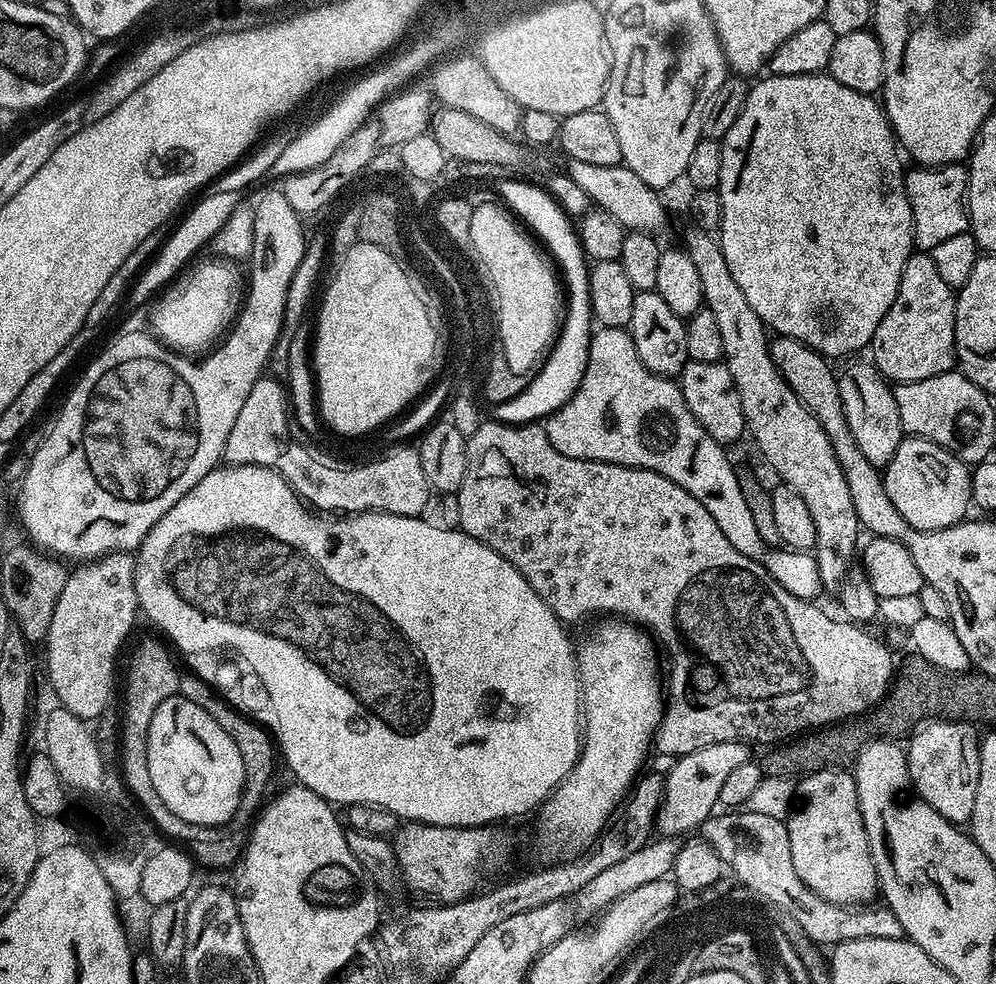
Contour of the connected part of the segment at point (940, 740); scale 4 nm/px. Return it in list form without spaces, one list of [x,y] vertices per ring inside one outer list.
[[[940,722],[932,736],[925,740],[909,739],[906,744],[908,773],[912,787],[942,818],[951,824],[964,826],[971,821],[974,810],[974,794],[978,794],[978,770],[980,769],[980,742],[977,729],[967,722]]]

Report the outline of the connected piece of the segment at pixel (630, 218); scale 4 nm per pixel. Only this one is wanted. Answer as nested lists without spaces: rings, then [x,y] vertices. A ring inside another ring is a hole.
[[[565,159],[562,168],[563,175],[574,178],[578,186],[588,195],[589,201],[599,211],[614,214],[618,222],[625,230],[634,232],[659,233],[659,228],[668,220],[668,212],[660,201],[661,193],[657,189],[646,186],[634,170],[624,167],[623,163],[614,166],[593,166],[590,162],[578,162],[577,160]]]

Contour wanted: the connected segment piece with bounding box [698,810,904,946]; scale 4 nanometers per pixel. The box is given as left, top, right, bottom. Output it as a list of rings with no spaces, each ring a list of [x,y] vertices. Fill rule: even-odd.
[[[728,810],[723,814],[725,816],[709,816],[699,826],[699,835],[716,851],[721,865],[732,867],[733,874],[737,876],[735,879],[741,885],[762,894],[773,909],[790,914],[814,943],[835,946],[862,938],[898,940],[904,936],[902,922],[894,918],[883,902],[872,902],[867,906],[841,906],[814,894],[814,890],[798,878],[798,870],[794,870],[794,858],[790,858],[790,834],[785,821],[747,810]]]

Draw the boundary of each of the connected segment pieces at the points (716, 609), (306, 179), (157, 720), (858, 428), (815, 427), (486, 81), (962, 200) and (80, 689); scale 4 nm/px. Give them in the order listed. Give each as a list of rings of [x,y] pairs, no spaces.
[[[499,422],[481,423],[480,429],[473,436],[467,437],[468,441],[468,465],[466,466],[466,478],[462,482],[460,491],[455,493],[456,512],[460,515],[459,531],[466,533],[470,538],[474,538],[478,542],[482,542],[486,546],[490,546],[490,550],[494,550],[494,554],[502,554],[502,558],[506,558],[506,562],[510,562],[510,566],[514,566],[522,574],[522,578],[526,578],[526,582],[530,582],[530,586],[534,590],[534,594],[538,594],[538,598],[542,598],[542,602],[546,602],[546,606],[550,606],[550,610],[565,625],[571,626],[579,620],[584,620],[587,616],[596,616],[595,618],[623,618],[625,621],[631,622],[644,629],[649,633],[657,645],[664,647],[664,652],[668,655],[668,676],[666,672],[666,707],[664,716],[660,719],[660,724],[656,727],[656,735],[654,737],[655,751],[660,751],[664,756],[672,756],[671,758],[679,758],[684,755],[693,754],[702,747],[714,746],[715,743],[734,742],[735,740],[751,742],[753,745],[764,744],[763,746],[772,746],[777,742],[787,741],[789,738],[795,738],[809,730],[815,730],[825,726],[831,726],[837,722],[848,722],[861,712],[867,713],[876,707],[881,700],[888,694],[888,689],[894,679],[894,664],[892,668],[892,657],[894,652],[888,647],[883,639],[874,637],[868,633],[863,627],[857,626],[851,622],[845,622],[843,619],[831,620],[822,609],[819,603],[811,600],[799,600],[794,598],[794,594],[790,594],[778,582],[774,582],[766,569],[760,565],[757,560],[746,558],[746,554],[738,554],[738,550],[734,550],[734,546],[730,546],[726,534],[722,534],[722,526],[718,526],[718,522],[714,522],[714,518],[710,514],[710,510],[706,510],[706,506],[702,506],[702,502],[698,502],[698,498],[694,498],[694,494],[690,494],[686,490],[682,490],[682,486],[678,486],[678,482],[670,482],[670,478],[662,478],[662,474],[651,472],[645,468],[627,468],[621,464],[607,464],[606,462],[598,462],[597,460],[579,460],[578,458],[566,458],[566,454],[558,454],[558,450],[554,450],[554,446],[550,446],[550,438],[546,434],[546,430],[536,422],[531,424],[502,424]]]
[[[369,118],[362,126],[358,126],[358,130],[354,130],[354,134],[350,134],[350,138],[346,138],[346,142],[342,142],[342,146],[338,146],[338,150],[334,150],[334,154],[330,154],[330,158],[326,158],[326,162],[308,172],[295,172],[293,176],[283,177],[282,191],[286,202],[290,202],[297,214],[316,212],[326,207],[336,195],[340,196],[353,183],[364,167],[373,163],[380,147],[380,121]]]
[[[179,694],[166,698],[150,721],[146,755],[150,782],[170,814],[178,814],[182,822],[203,828],[232,823],[234,814],[242,807],[246,787],[244,759],[238,754],[234,738],[202,706],[194,706],[194,702]]]
[[[867,361],[848,367],[838,379],[839,394],[842,395],[843,409],[846,410],[854,440],[867,461],[882,470],[890,462],[890,458],[894,458],[895,451],[904,439],[898,404],[893,396],[894,390],[875,365]]]
[[[688,226],[682,241],[684,251],[690,254],[690,262],[698,269],[702,278],[702,294],[706,307],[714,310],[714,319],[722,333],[723,363],[730,370],[738,398],[742,398],[744,423],[747,435],[756,439],[756,448],[764,455],[764,460],[780,475],[779,479],[789,488],[798,490],[802,502],[810,509],[814,518],[816,546],[814,555],[818,562],[820,583],[825,589],[839,589],[850,571],[848,563],[852,555],[857,555],[856,535],[862,532],[858,514],[855,513],[853,499],[846,484],[846,474],[830,446],[826,430],[802,406],[798,394],[782,378],[772,357],[770,332],[754,314],[746,294],[738,287],[738,282],[726,266],[726,258],[720,249],[720,241],[711,232],[703,232],[695,226]]]
[[[460,54],[455,58],[437,63],[432,76],[430,92],[443,107],[463,110],[466,114],[478,118],[478,122],[486,122],[486,126],[494,126],[494,130],[509,134],[519,133],[520,130],[520,104],[494,78],[490,78],[490,70],[486,70],[484,62],[477,60],[471,54]]]
[[[963,163],[941,164],[939,168],[912,166],[905,171],[904,189],[912,211],[912,239],[915,247],[930,250],[954,234],[969,231],[968,209],[968,169]]]
[[[112,552],[110,555],[99,560],[93,560],[85,563],[75,572],[69,571],[66,587],[62,590],[62,595],[58,597],[58,606],[54,606],[54,618],[50,620],[50,630],[48,631],[48,639],[46,641],[46,649],[48,648],[48,680],[52,683],[52,692],[57,696],[59,707],[70,710],[70,714],[74,714],[80,720],[85,722],[93,722],[98,718],[98,714],[102,710],[106,710],[113,703],[112,687],[116,684],[116,655],[120,652],[120,647],[124,644],[124,639],[132,632],[132,627],[136,624],[136,616],[138,617],[138,605],[136,602],[136,561],[127,552]]]

